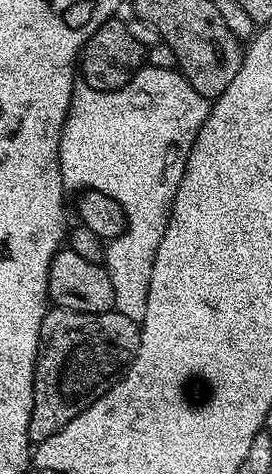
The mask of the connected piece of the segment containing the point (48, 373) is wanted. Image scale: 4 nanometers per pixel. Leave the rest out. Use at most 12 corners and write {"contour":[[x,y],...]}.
{"contour":[[53,306],[28,438],[90,409],[134,361],[140,324]]}

